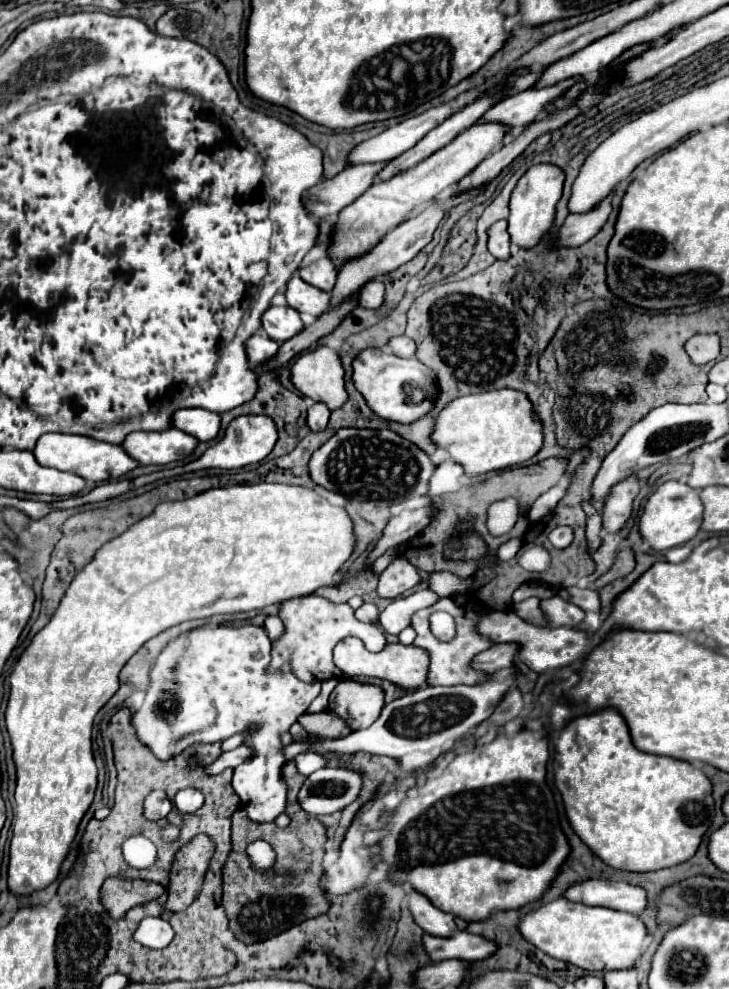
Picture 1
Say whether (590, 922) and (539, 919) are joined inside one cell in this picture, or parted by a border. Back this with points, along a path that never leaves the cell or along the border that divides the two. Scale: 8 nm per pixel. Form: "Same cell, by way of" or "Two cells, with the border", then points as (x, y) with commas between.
Same cell, by way of (589, 923)

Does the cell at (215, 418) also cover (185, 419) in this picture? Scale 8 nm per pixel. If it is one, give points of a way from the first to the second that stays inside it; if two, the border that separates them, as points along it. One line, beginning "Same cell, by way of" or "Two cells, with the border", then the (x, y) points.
Same cell, by way of (197, 417)

